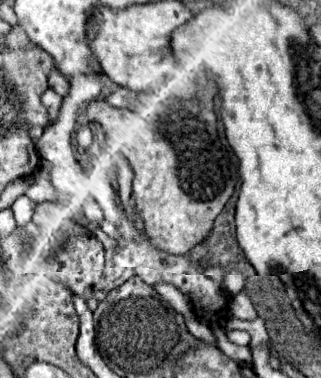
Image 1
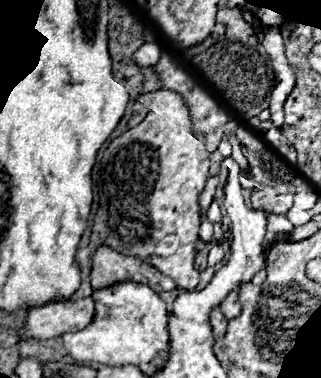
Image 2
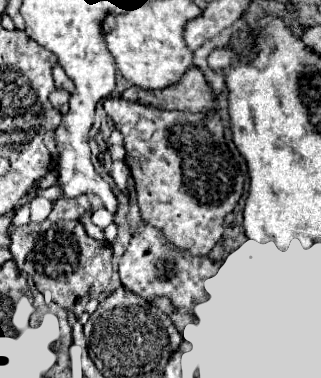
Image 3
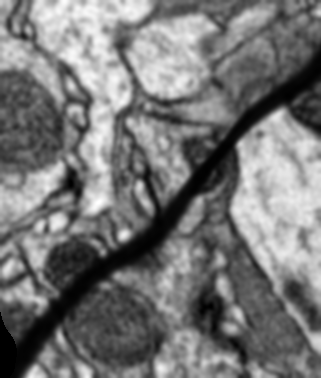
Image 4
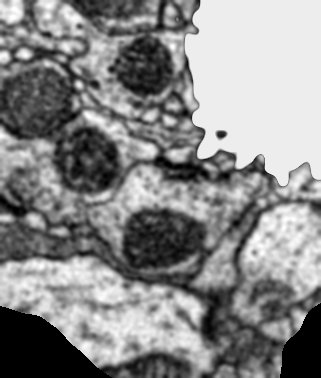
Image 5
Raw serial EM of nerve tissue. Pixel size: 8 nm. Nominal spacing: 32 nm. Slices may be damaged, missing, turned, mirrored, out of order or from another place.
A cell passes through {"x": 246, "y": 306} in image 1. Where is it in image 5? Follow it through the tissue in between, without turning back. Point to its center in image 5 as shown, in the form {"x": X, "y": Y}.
{"x": 38, "y": 222}

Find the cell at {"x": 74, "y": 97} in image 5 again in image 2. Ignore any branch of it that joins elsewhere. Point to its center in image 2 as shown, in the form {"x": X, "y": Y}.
{"x": 229, "y": 73}

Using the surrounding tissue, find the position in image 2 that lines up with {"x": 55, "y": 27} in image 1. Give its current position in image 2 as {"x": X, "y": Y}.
{"x": 196, "y": 375}

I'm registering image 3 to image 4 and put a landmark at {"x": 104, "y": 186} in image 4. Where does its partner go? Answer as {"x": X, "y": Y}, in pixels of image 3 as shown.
{"x": 82, "y": 168}

